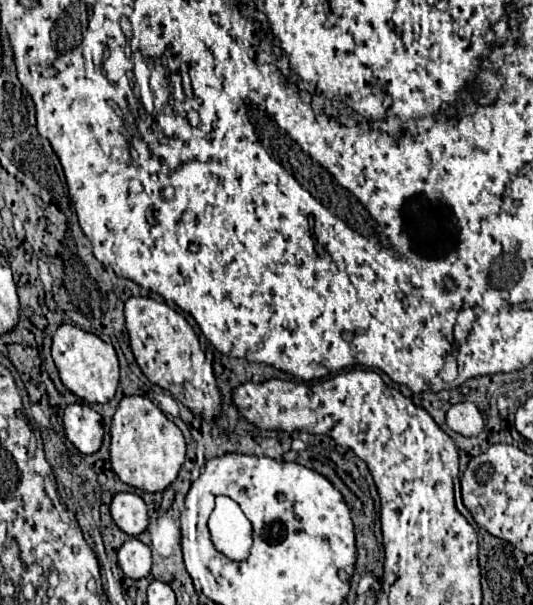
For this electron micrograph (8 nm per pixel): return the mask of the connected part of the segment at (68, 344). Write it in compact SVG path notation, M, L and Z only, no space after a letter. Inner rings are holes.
M61 324L53 334L53 362L59 370L61 382L75 396L89 404L107 404L119 384L119 362L113 344L103 342L99 336L81 330L75 324Z

